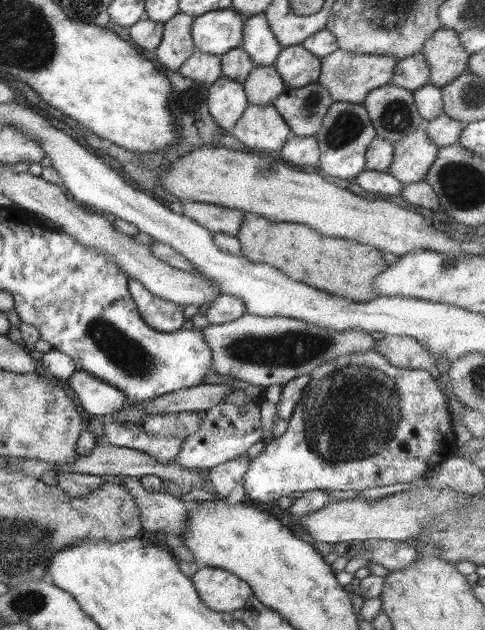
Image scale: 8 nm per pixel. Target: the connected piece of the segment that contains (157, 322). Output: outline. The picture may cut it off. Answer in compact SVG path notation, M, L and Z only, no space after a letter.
M134 279L127 281L127 289L142 321L149 328L162 333L170 333L188 326L188 319L182 314L184 306L154 297Z

